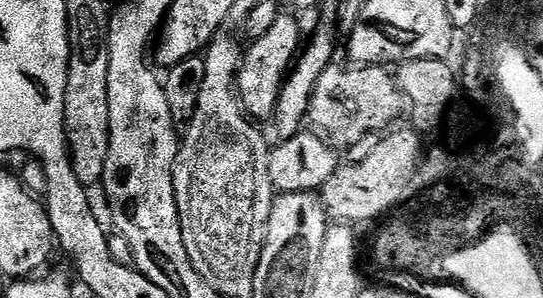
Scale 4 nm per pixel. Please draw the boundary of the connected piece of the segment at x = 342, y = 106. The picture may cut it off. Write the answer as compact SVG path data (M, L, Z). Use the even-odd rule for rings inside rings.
M346 65L327 67L311 94L307 119L314 130L339 149L349 149L361 137L382 132L405 107L405 98L395 83L395 76L383 65Z

